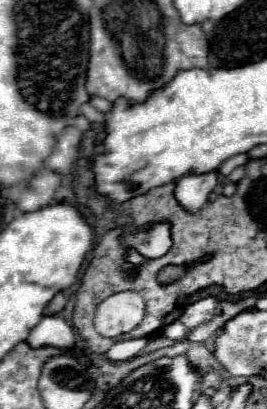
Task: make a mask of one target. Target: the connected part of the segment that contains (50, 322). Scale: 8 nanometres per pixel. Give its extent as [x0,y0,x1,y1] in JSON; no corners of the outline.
[27,315,91,369]

